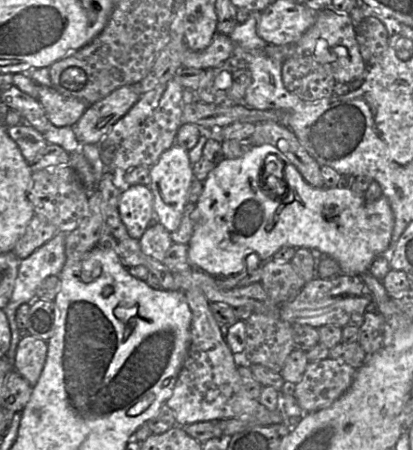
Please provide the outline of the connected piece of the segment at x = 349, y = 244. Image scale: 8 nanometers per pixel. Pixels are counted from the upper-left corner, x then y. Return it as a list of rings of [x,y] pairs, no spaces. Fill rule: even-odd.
[[[268,144],[252,146],[248,148],[241,157],[236,159],[224,159],[219,164],[215,165],[203,182],[203,191],[197,200],[196,206],[197,222],[195,224],[192,237],[188,243],[187,258],[193,268],[201,270],[213,277],[227,277],[231,275],[237,275],[243,271],[245,267],[245,258],[248,256],[248,254],[256,253],[261,258],[261,260],[270,260],[274,253],[283,246],[309,248],[316,253],[320,253],[320,255],[330,256],[335,261],[337,261],[343,274],[348,276],[360,276],[369,272],[369,268],[373,261],[389,247],[395,222],[394,215],[387,197],[381,195],[381,197],[378,199],[368,203],[365,201],[364,193],[356,193],[349,188],[343,188],[339,186],[332,188],[326,186],[313,187],[305,181],[297,168],[288,161],[288,159],[278,147]],[[268,155],[275,155],[284,161],[284,164],[277,163],[278,168],[276,171],[272,170],[273,175],[283,178],[289,187],[289,193],[283,201],[279,201],[277,200],[278,197],[275,195],[267,195],[263,191],[263,182],[266,183],[268,177],[270,176],[270,174],[267,174],[267,171],[263,171],[264,160]]]

